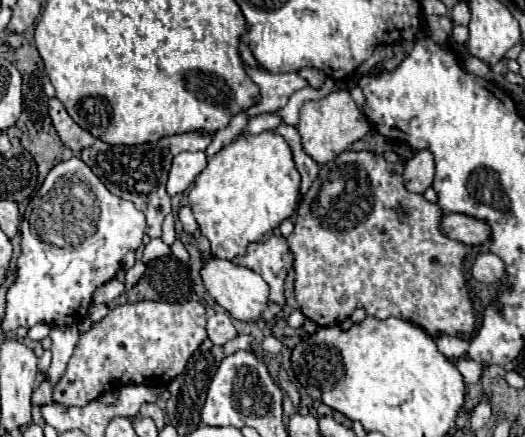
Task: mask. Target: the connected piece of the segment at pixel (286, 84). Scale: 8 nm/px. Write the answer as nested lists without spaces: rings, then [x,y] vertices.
[[[246,66],[246,74],[260,88],[260,98],[250,108],[246,108],[248,118],[264,114],[264,112],[280,110],[282,106],[286,106],[292,92],[308,86],[308,82],[294,72],[292,74],[270,74],[270,72]]]

